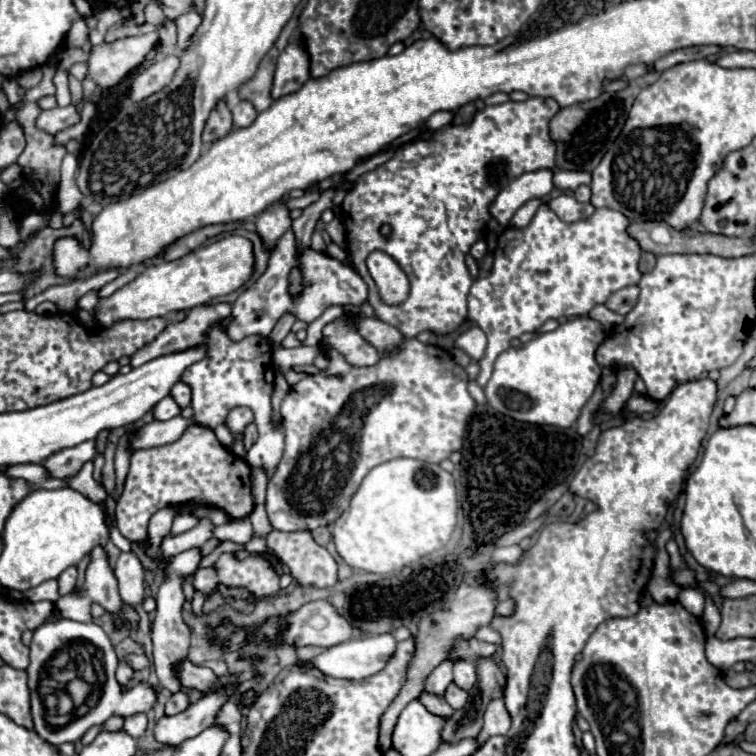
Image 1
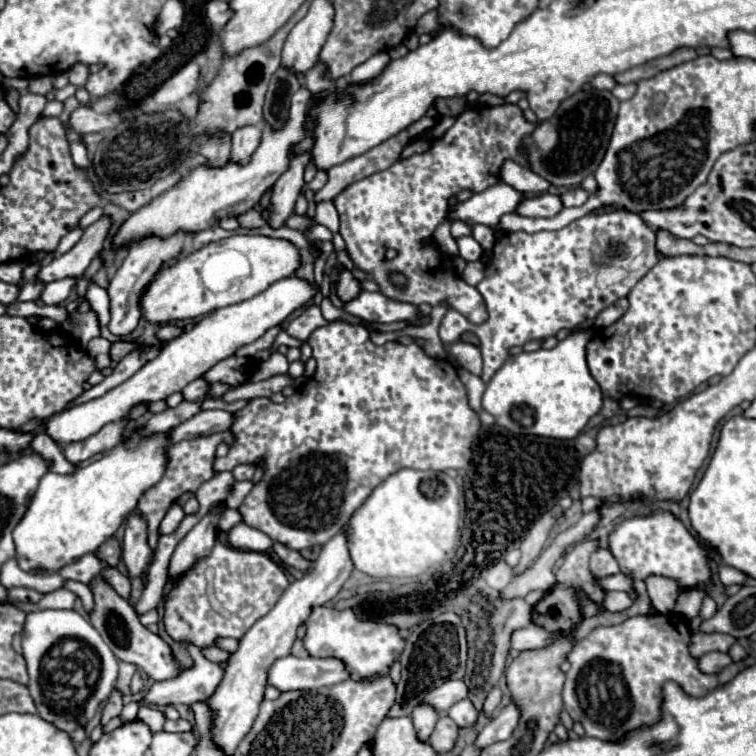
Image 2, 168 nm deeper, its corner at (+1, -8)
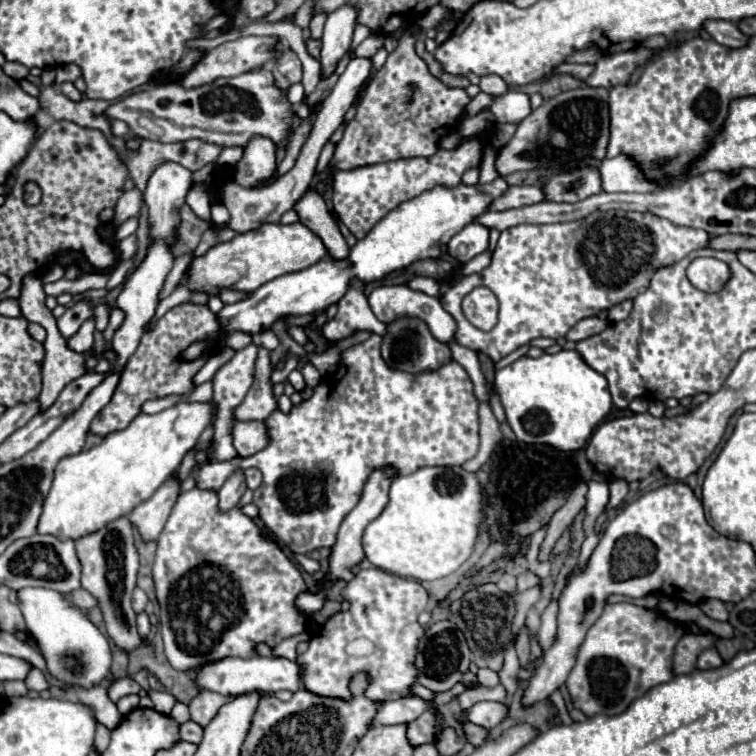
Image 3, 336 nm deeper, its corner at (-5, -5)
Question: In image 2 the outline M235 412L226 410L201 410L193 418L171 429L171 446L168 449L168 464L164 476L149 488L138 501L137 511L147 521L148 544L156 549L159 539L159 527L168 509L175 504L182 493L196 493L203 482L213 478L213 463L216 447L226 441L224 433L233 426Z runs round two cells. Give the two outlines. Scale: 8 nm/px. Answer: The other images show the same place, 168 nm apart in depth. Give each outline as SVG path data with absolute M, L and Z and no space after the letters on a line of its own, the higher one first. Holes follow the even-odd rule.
M201 410L193 418L171 429L171 442L177 444L182 440L191 440L215 433L228 433L233 426L235 412L226 410Z
M215 433L207 436L200 436L191 440L182 440L177 444L172 443L168 449L168 464L164 476L160 481L149 488L138 501L137 511L147 521L148 544L151 549L156 549L159 539L159 527L163 522L168 509L175 504L182 493L196 493L203 482L213 478L213 463L216 447L226 441L224 433Z

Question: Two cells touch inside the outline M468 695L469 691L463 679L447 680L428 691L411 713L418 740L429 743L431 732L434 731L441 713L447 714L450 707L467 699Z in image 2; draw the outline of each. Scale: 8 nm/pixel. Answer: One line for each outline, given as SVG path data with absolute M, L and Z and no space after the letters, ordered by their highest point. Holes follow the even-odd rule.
M447 680L447 682L438 685L427 692L421 698L419 704L429 704L438 713L447 714L450 707L454 706L456 702L467 699L469 695L466 683L461 680Z
M418 704L411 713L412 722L417 732L418 740L429 743L431 732L434 731L436 721L441 716L429 704Z

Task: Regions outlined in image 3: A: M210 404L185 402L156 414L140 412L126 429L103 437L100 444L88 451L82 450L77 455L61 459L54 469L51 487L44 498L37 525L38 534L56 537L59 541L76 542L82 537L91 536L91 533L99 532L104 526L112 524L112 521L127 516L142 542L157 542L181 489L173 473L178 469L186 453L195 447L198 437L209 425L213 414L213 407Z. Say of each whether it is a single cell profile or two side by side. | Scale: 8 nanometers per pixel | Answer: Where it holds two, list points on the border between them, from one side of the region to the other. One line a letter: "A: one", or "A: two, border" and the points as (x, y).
A: two, border (172, 476), (149, 497), (126, 515)

